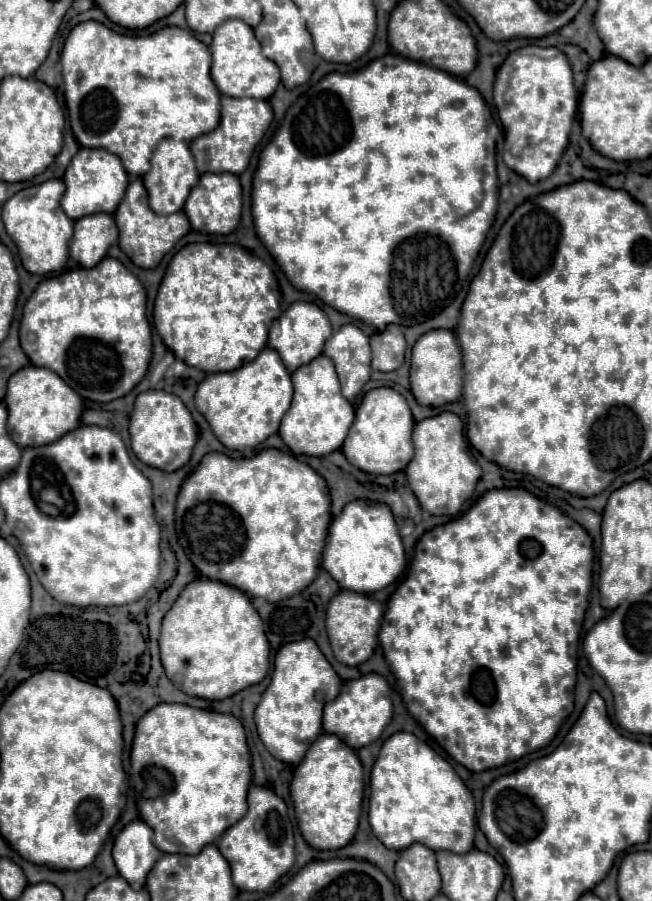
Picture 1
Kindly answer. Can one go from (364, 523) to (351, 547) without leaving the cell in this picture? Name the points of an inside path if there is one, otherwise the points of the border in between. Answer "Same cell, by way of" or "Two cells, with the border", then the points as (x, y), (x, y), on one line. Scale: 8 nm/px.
Same cell, by way of (371, 529)

